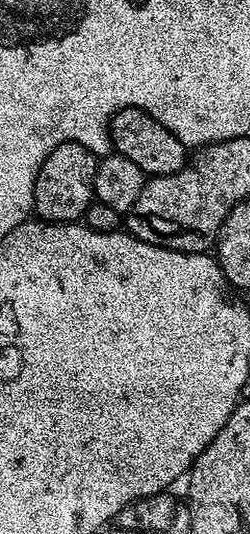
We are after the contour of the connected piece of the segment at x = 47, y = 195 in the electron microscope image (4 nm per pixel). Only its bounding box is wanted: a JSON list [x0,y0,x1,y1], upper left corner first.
[33,142,97,224]

